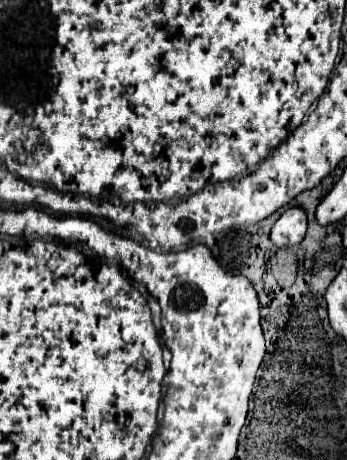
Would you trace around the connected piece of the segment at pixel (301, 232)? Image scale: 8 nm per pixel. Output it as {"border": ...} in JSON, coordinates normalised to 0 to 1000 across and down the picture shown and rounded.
{"border":[[[830,450],[790,485],[778,520],[801,537],[859,533],[882,511],[882,463],[870,450]]]}

